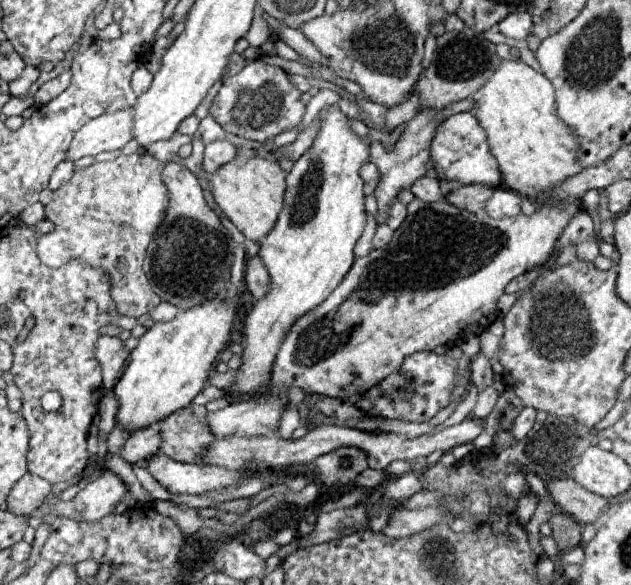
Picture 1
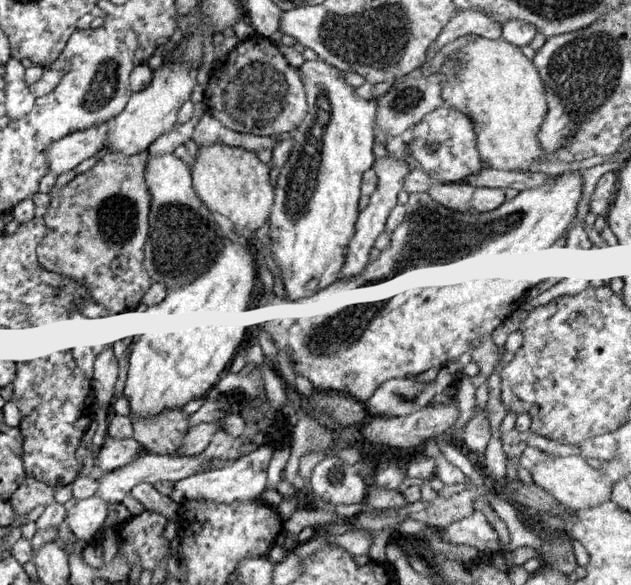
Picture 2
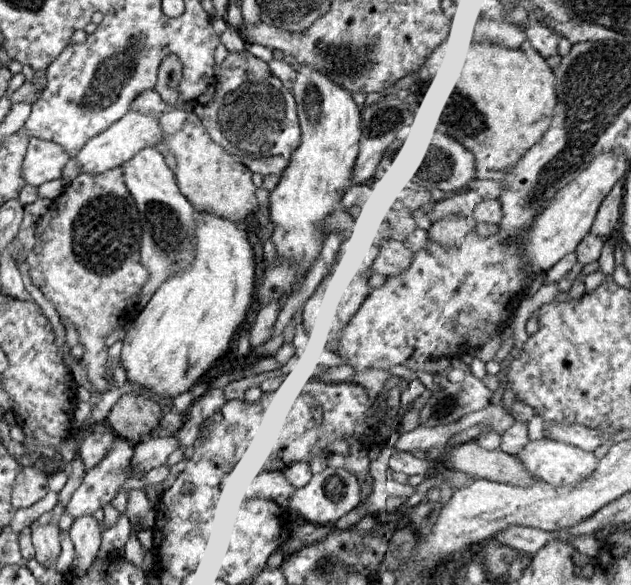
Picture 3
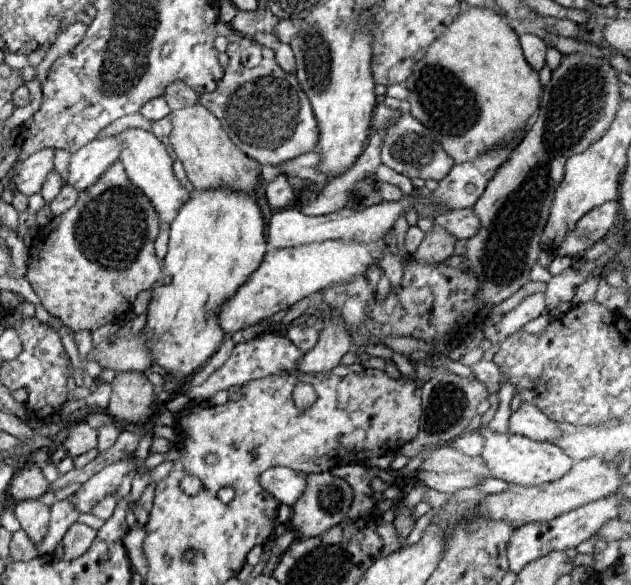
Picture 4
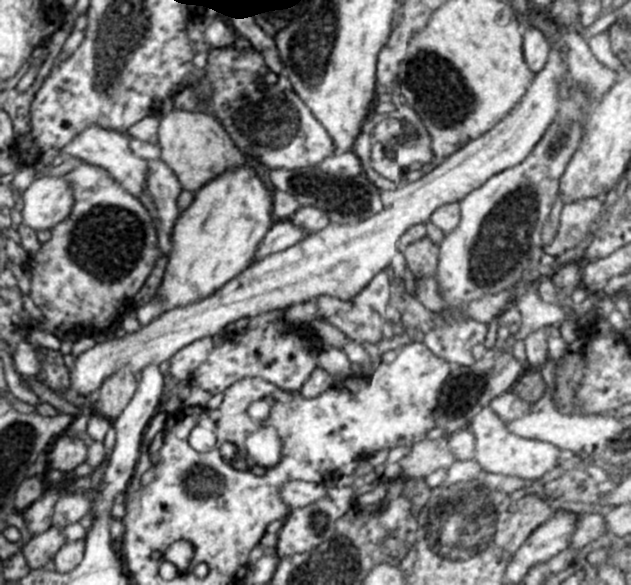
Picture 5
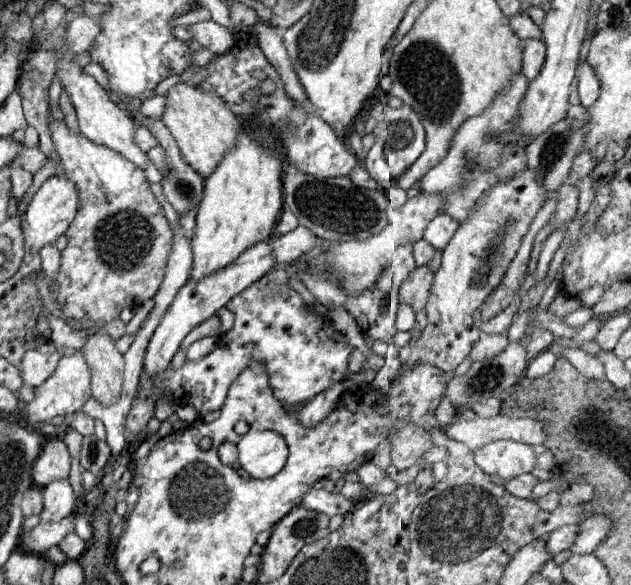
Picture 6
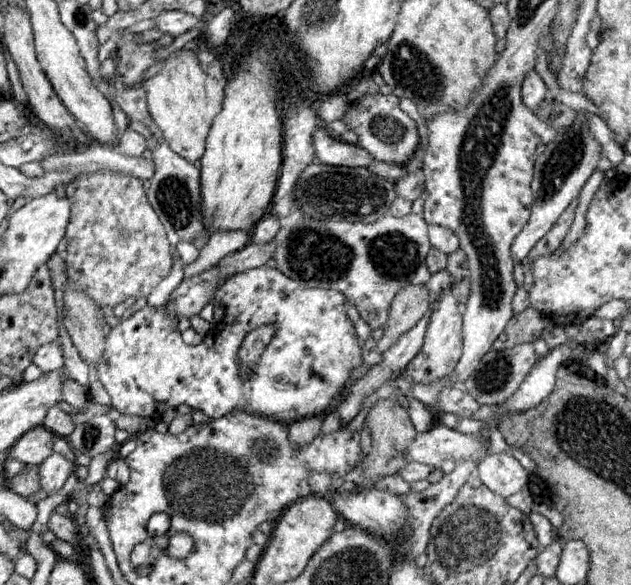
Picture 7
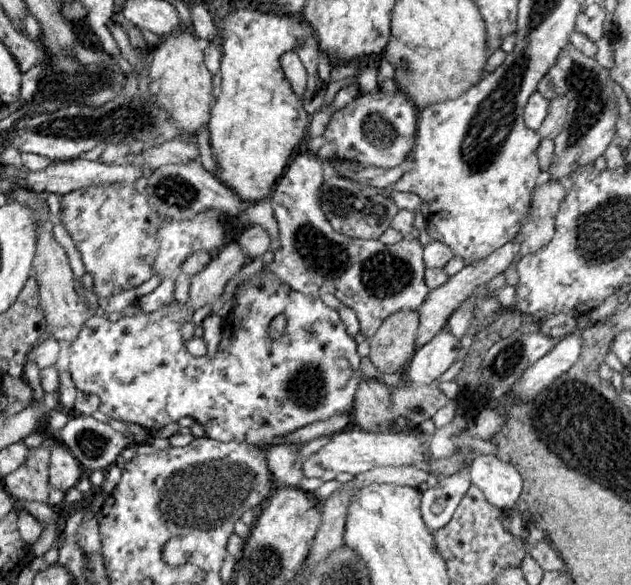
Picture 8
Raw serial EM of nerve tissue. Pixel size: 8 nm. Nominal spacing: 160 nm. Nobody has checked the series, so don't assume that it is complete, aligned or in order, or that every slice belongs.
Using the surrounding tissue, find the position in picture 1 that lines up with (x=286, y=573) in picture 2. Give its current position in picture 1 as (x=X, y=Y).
(x=286, y=568)

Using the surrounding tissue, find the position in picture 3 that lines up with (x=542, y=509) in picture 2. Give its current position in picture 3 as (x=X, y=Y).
(x=558, y=498)

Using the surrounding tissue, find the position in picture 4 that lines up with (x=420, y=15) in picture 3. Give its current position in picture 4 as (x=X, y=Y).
(x=434, y=7)

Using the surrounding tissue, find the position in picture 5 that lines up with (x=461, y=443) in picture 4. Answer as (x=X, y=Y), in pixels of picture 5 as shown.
(x=465, y=438)

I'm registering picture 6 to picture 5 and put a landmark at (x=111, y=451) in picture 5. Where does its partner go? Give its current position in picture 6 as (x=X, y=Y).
(x=110, y=459)

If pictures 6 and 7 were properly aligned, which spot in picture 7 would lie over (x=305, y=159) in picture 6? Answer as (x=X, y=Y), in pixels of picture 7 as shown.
(x=299, y=146)

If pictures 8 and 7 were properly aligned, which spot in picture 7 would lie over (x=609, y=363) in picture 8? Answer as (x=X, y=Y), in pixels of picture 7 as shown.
(x=608, y=371)

